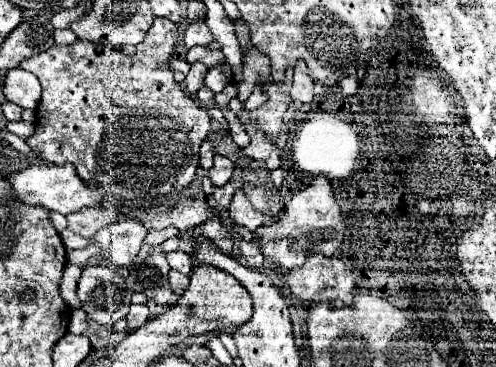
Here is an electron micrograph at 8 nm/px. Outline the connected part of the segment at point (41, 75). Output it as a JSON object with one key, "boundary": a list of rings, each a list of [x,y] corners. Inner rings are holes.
{"boundary":[[[156,18],[132,56],[108,44],[76,40],[66,46],[54,44],[50,50],[22,60],[18,66],[32,72],[42,84],[36,128],[26,144],[44,152],[44,160],[50,164],[72,162],[86,184],[106,188],[106,202],[168,196],[186,188],[196,174],[198,150],[210,130],[210,116],[174,80],[170,62],[174,60],[178,36],[180,30],[176,24],[166,18]]]}

